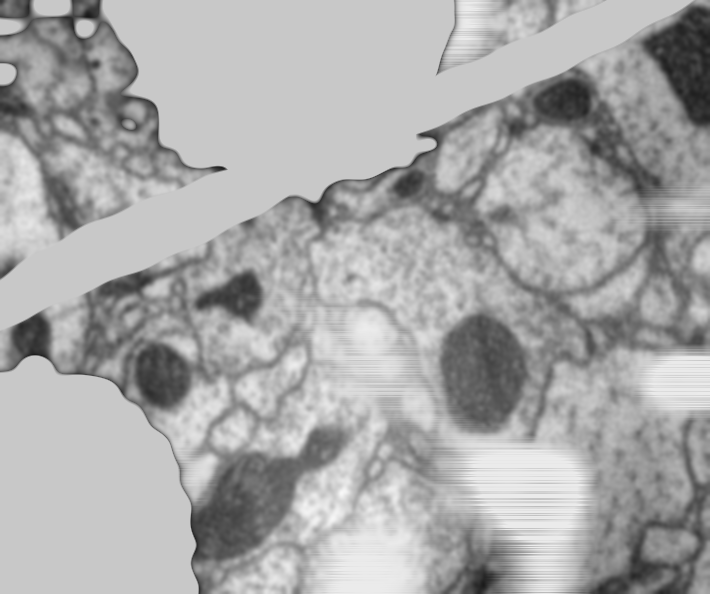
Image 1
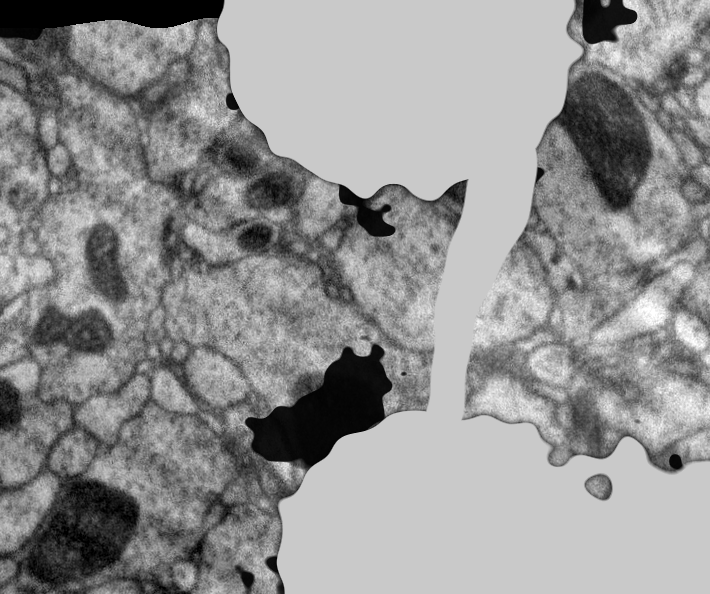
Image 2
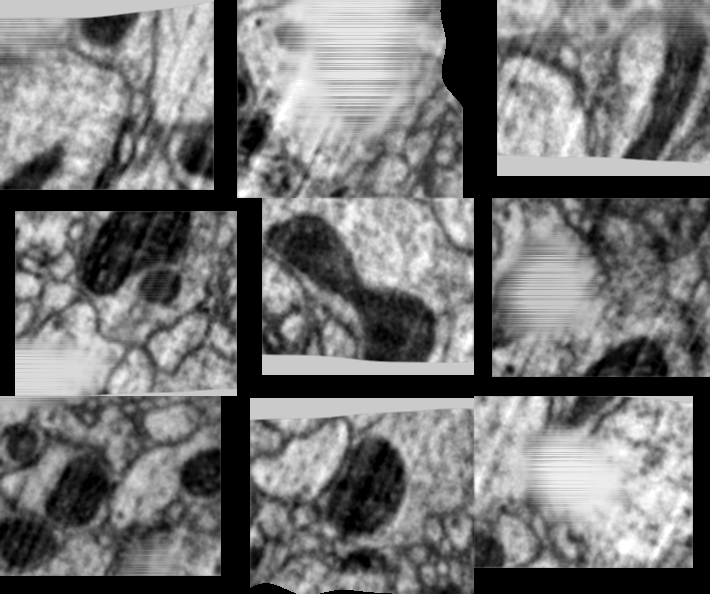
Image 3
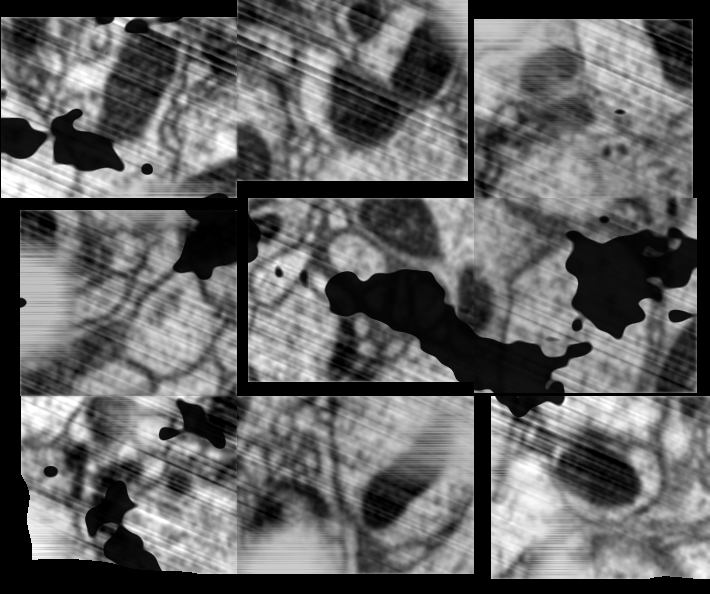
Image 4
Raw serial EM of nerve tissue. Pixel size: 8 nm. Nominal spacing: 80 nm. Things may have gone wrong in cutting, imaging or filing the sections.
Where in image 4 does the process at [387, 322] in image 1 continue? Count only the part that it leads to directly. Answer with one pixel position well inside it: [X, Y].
[359, 261]

